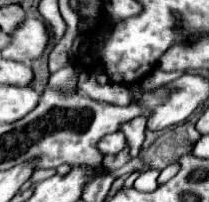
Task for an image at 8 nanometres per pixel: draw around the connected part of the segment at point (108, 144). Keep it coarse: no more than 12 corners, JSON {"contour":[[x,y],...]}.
{"contour":[[121,131],[99,141],[101,153],[117,155],[127,147]]}

